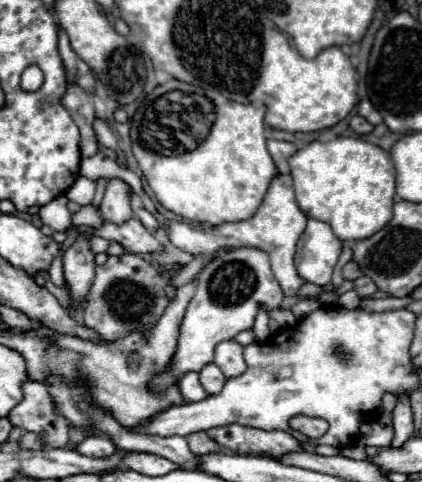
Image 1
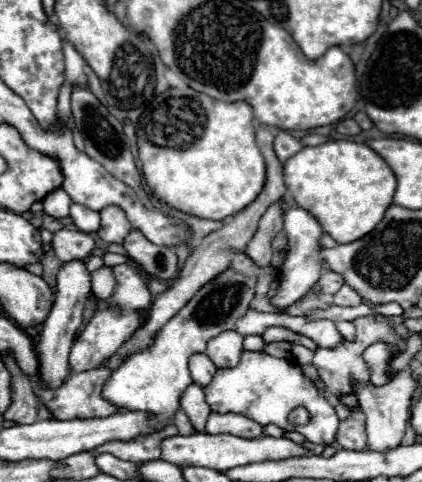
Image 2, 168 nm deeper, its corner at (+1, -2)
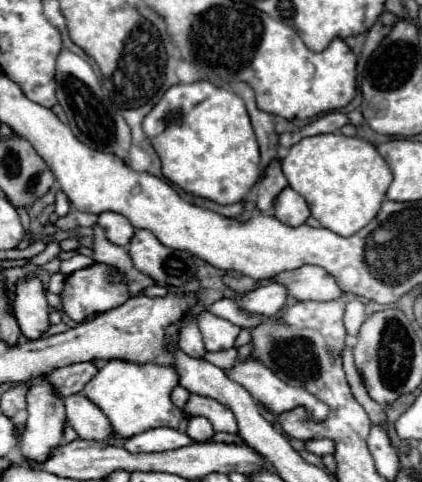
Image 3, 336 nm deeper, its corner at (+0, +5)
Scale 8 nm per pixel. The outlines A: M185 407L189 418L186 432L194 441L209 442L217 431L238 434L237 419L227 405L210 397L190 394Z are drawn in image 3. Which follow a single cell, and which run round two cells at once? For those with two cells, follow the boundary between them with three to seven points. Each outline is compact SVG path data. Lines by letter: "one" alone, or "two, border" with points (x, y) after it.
A: two, border (187, 416), (201, 414), (208, 420), (215, 432)

